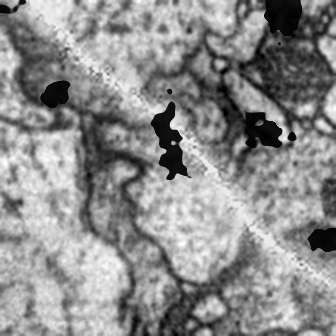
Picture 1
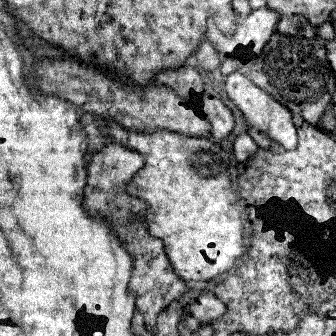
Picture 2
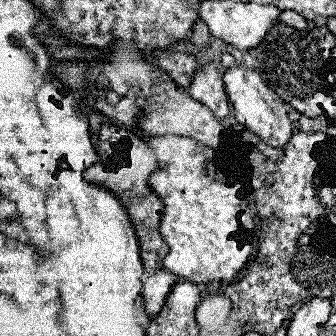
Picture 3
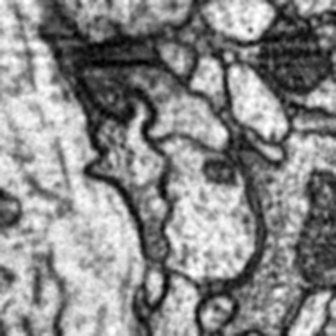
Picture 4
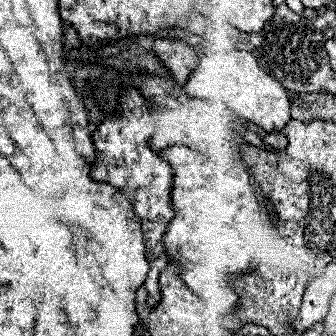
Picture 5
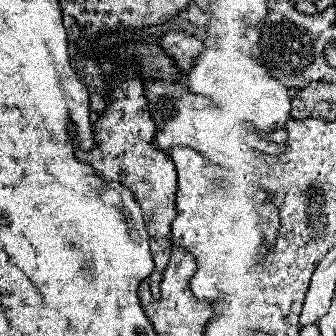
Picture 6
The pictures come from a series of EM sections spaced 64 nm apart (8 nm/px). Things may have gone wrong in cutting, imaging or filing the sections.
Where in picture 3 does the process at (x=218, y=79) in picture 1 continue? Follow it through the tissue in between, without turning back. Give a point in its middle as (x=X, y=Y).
(x=200, y=35)

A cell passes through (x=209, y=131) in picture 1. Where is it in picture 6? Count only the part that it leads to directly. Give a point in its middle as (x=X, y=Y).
(x=210, y=78)

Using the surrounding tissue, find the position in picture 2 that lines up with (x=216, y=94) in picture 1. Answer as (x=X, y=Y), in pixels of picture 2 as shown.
(x=222, y=99)

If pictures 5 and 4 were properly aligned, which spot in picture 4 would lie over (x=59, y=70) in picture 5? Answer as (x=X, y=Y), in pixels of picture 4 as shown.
(x=60, y=62)

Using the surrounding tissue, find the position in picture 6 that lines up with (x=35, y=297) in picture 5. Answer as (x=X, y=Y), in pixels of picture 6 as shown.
(x=36, y=297)

